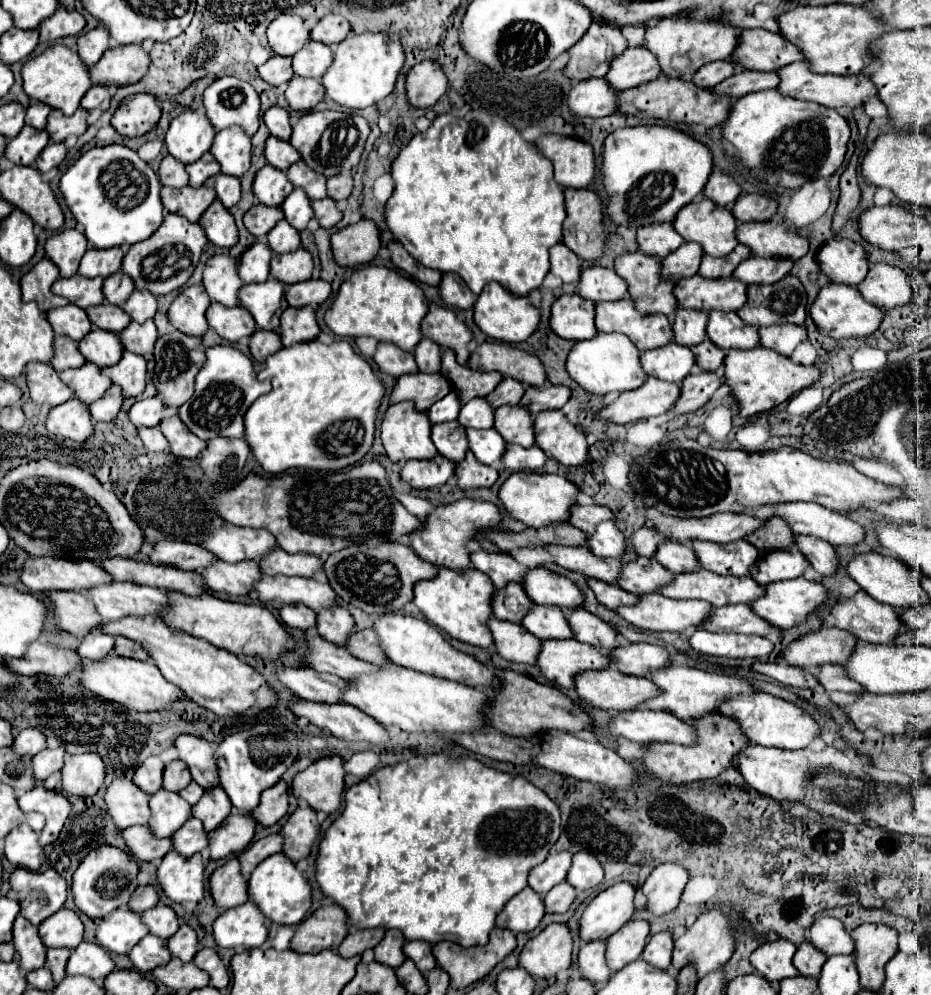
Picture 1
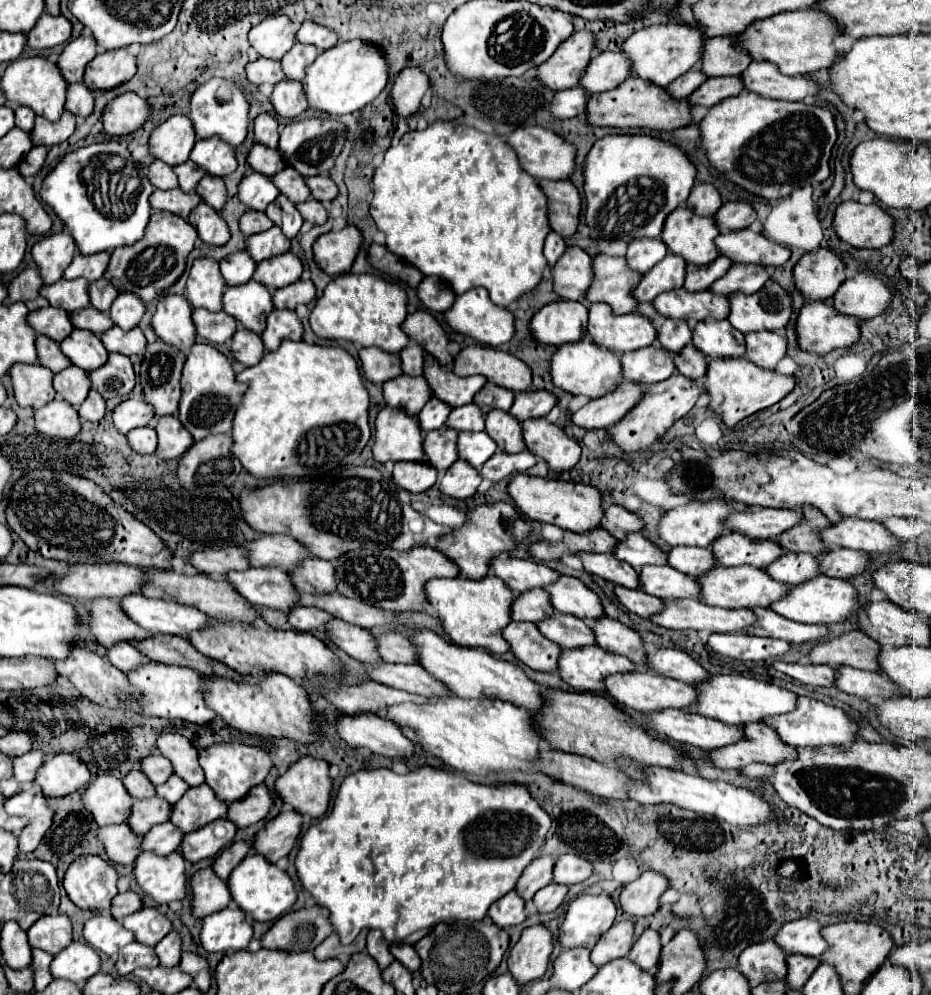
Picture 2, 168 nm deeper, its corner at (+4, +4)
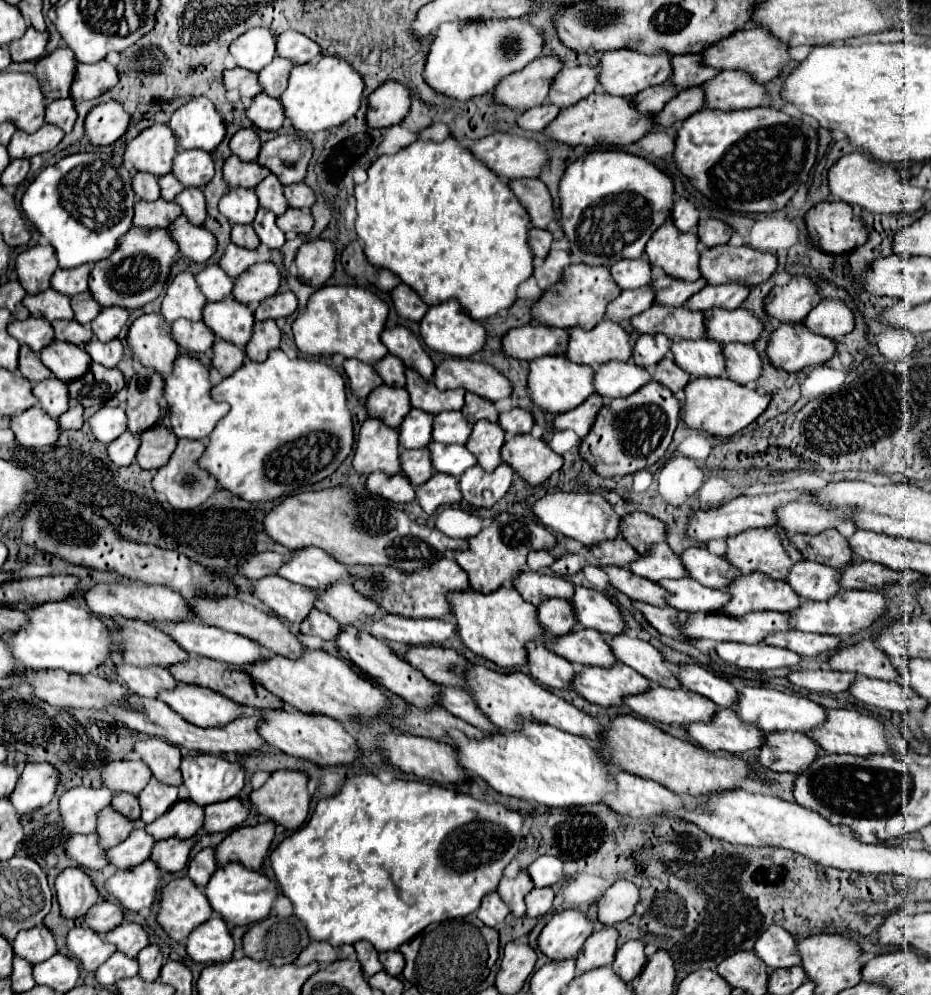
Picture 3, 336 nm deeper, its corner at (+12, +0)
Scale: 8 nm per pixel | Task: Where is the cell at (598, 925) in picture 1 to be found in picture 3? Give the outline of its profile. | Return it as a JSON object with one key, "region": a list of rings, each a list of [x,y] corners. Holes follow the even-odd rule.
{"region":[[[578,910],[554,914],[538,936],[538,948],[550,960],[576,958],[584,940],[592,934],[592,922]]]}

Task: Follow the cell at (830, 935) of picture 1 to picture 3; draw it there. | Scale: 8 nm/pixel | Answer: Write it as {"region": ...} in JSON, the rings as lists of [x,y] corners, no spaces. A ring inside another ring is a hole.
{"region":[[[782,926],[768,928],[754,944],[754,954],[768,968],[792,968],[800,964],[800,956],[796,956],[796,940]]]}

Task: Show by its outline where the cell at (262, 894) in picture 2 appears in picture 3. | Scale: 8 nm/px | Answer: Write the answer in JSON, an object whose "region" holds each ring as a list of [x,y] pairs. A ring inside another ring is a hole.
{"region":[[[226,864],[220,866],[210,882],[206,884],[206,898],[212,906],[212,910],[216,914],[222,916],[222,920],[228,926],[244,926],[244,924],[254,924],[258,920],[264,920],[274,904],[274,900],[278,898],[278,890],[276,886],[260,872],[248,870],[242,864]]]}

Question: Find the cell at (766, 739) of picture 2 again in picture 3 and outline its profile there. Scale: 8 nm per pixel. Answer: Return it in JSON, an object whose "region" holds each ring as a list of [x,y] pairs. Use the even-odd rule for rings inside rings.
{"region":[[[772,732],[758,760],[774,772],[802,772],[812,760],[822,754],[822,748],[800,732]]]}

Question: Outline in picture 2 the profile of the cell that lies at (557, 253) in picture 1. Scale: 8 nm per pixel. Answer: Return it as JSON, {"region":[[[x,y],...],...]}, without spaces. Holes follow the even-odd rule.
{"region":[[[550,232],[544,244],[544,256],[548,260],[548,266],[554,266],[564,252],[566,252],[566,242],[560,236],[556,236],[556,232]]]}

